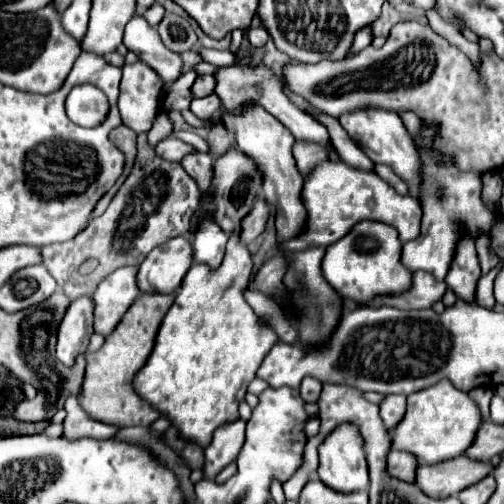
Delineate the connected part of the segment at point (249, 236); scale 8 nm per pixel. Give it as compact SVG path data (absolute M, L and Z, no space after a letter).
M257 198L255 204L253 204L253 210L241 220L241 230L239 230L239 240L241 244L249 244L253 242L265 228L265 222L267 222L267 216L269 216L269 206L265 204L265 200Z

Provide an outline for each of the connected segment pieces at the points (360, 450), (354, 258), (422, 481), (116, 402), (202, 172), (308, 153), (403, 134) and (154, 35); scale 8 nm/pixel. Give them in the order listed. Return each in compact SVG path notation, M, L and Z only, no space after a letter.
M343 424L341 428L335 428L333 432L329 432L329 436L325 436L325 440L319 446L317 476L323 484L339 492L355 492L355 490L365 490L369 486L365 440L357 432L357 428L353 428L353 424Z
M363 220L327 248L323 258L323 276L341 296L355 302L369 302L373 296L403 292L411 286L411 272L401 264L399 256L401 242L397 238L397 230L383 222Z
M465 456L443 460L439 464L419 466L415 472L415 484L433 498L457 496L463 488L477 484L483 476L491 472L489 462L469 460Z
M173 294L137 296L137 300L125 312L121 322L115 326L115 330L105 338L105 344L95 354L85 356L87 368L81 384L79 404L81 408L85 408L85 412L89 412L89 416L93 416L93 420L117 428L127 428L127 426L149 426L153 420L159 418L159 414L133 392L131 380L145 364L147 356L151 354L157 328L171 304L173 304Z
M195 150L189 156L185 156L185 160L181 160L181 166L187 174L191 174L197 180L201 192L209 190L209 182L213 176L213 160L209 154Z
M295 142L295 146L293 146L293 156L295 156L297 168L299 168L299 172L301 172L303 176L313 168L313 164L315 164L317 160L327 160L325 148L317 146L317 144L311 144L311 142Z
M365 108L365 110L357 110L357 112L349 112L345 116L339 118L341 126L345 128L345 132L349 134L349 138L359 144L359 148L371 158L371 162L375 164L385 164L389 168L393 168L393 172L397 172L397 176L401 180L407 182L409 186L409 194L415 196L417 200L421 200L421 184L423 180L423 160L421 154L411 138L411 134L407 132L405 124L401 122L401 118L389 110L379 110L379 108Z
M139 14L129 20L123 44L139 56L141 62L149 64L167 84L177 80L181 76L181 56L165 48L165 44L159 38L159 32L153 30L145 18Z

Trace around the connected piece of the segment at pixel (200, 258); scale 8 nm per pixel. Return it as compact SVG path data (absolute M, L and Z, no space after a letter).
M203 220L193 236L193 260L207 264L211 270L223 260L229 234L225 234L211 220Z

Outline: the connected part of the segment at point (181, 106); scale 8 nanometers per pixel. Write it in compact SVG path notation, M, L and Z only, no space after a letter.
M191 70L184 73L177 82L173 82L165 95L160 99L166 112L173 110L182 111L189 108L193 95L191 86L196 80L198 73Z

